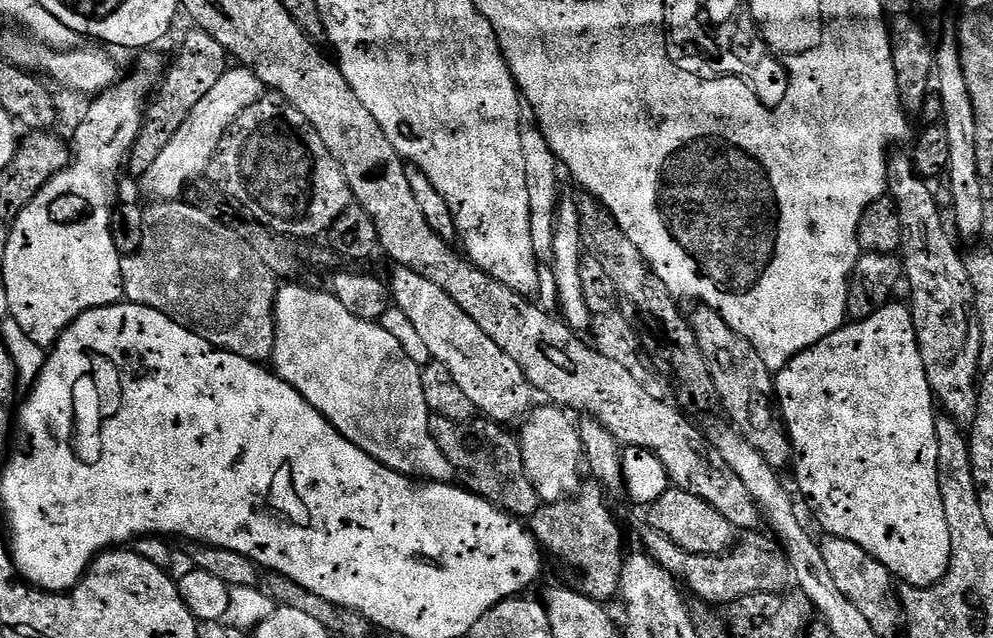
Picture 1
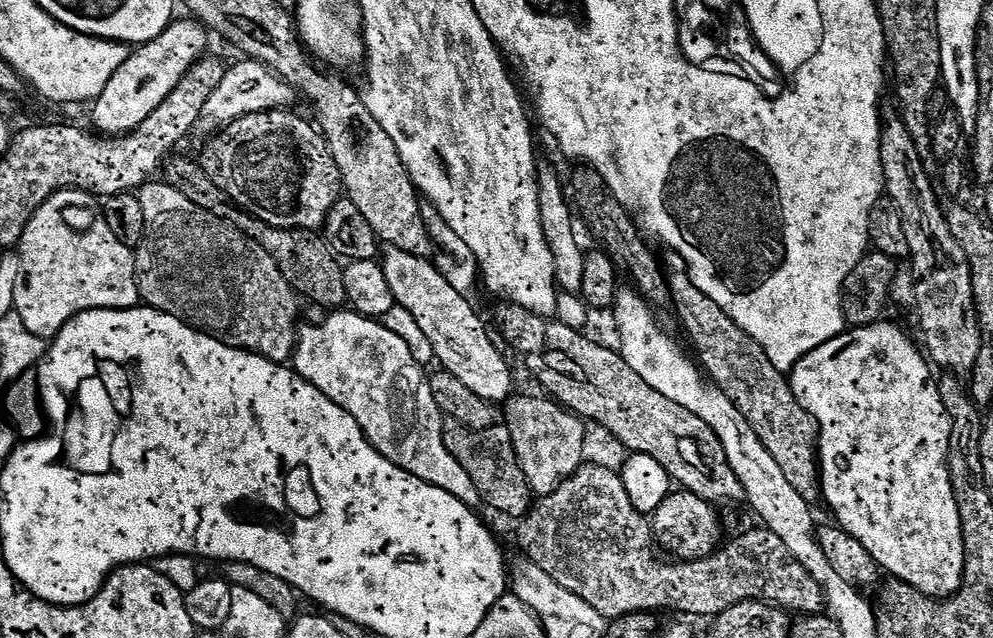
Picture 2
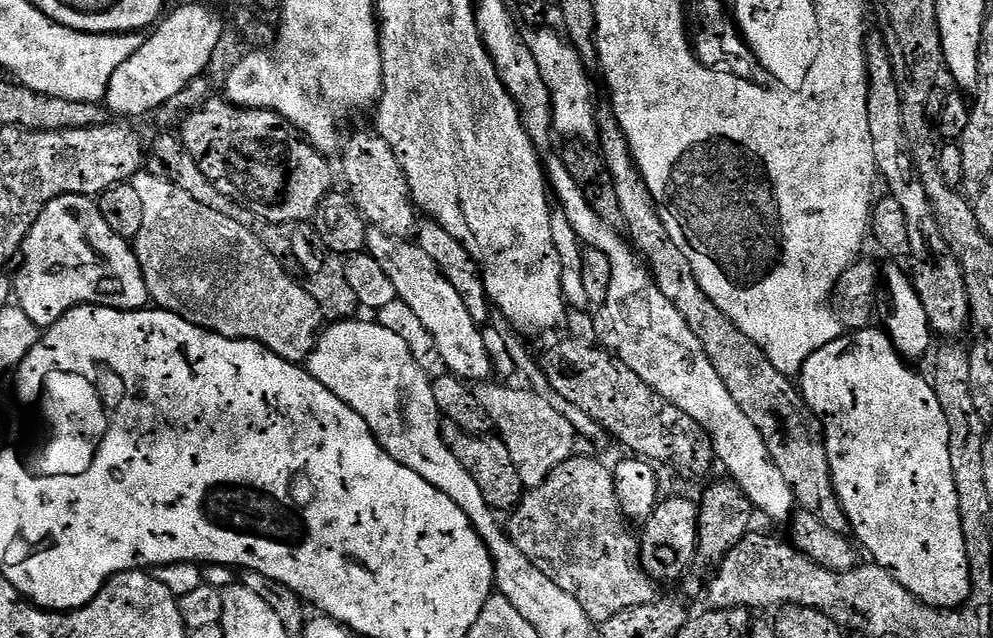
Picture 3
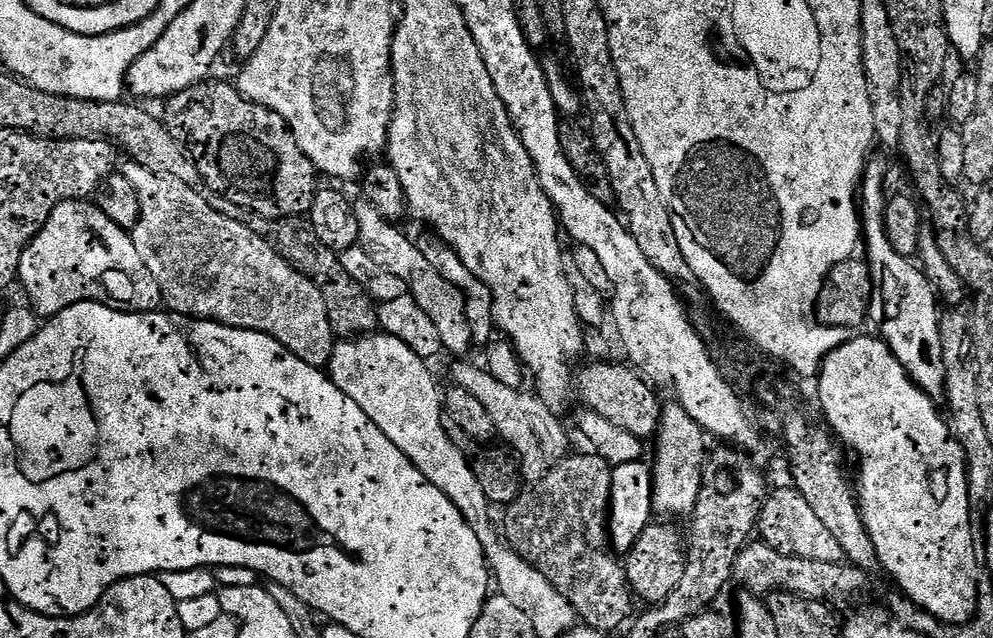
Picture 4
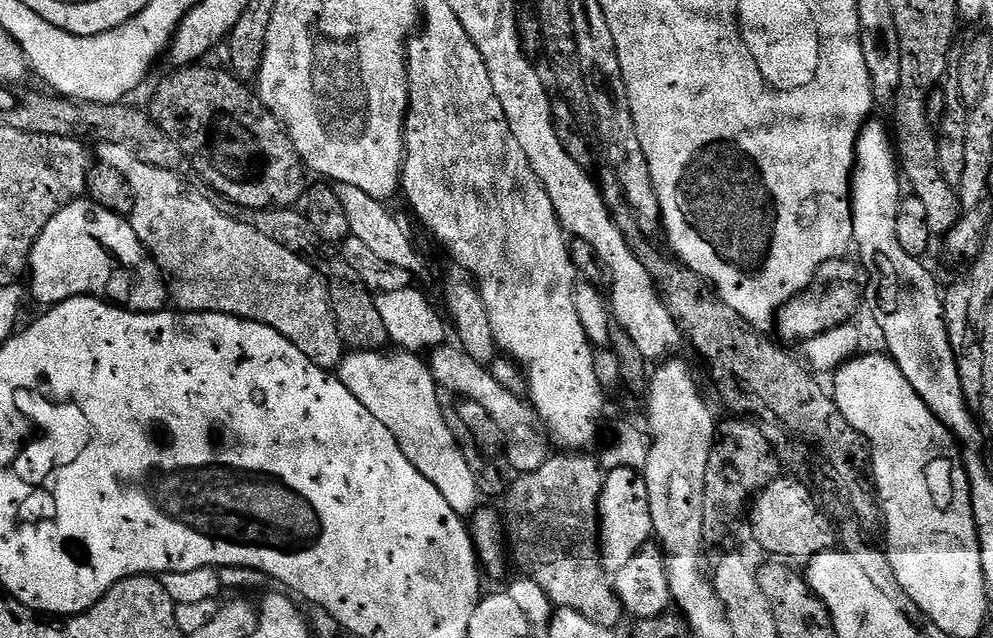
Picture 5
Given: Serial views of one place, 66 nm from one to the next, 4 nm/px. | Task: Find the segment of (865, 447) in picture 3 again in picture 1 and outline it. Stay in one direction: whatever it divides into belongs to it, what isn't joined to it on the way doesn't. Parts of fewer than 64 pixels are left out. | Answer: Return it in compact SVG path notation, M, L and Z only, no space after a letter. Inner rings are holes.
M893 302L878 313L859 322L845 323L843 328L830 334L814 347L800 352L785 368L779 369L774 376L774 400L778 411L788 429L788 438L792 441L794 453L794 469L796 468L796 484L802 495L808 499L816 520L825 529L827 535L846 538L862 550L870 553L882 566L886 566L897 581L905 580L905 585L917 588L931 588L939 583L948 573L952 564L952 543L950 542L950 526L946 522L946 510L942 506L942 494L938 486L938 404L932 394L932 387L926 378L926 370L922 366L922 358L918 350L918 338L912 321L912 310L907 303Z

